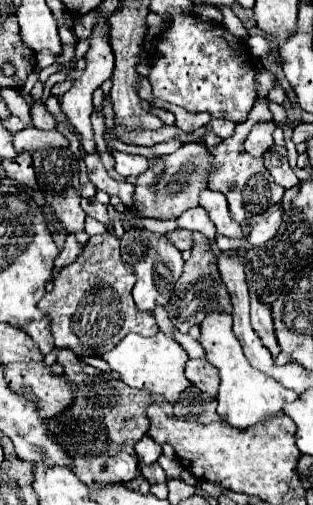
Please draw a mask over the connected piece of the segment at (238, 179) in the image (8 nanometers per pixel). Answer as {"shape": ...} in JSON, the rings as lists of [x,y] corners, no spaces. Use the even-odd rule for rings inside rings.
{"shape":[[[256,100],[254,108],[250,110],[250,116],[244,124],[238,124],[234,134],[230,138],[224,138],[218,146],[208,148],[208,152],[212,154],[212,176],[208,178],[208,186],[212,190],[220,190],[226,194],[228,198],[228,206],[230,206],[230,214],[236,222],[244,222],[250,216],[262,214],[264,210],[268,210],[270,206],[282,202],[284,196],[284,188],[276,186],[272,176],[268,176],[268,170],[264,168],[264,162],[260,158],[248,156],[244,152],[244,140],[248,136],[248,132],[252,130],[252,126],[260,120],[272,120],[272,112],[268,110],[268,100]]]}

